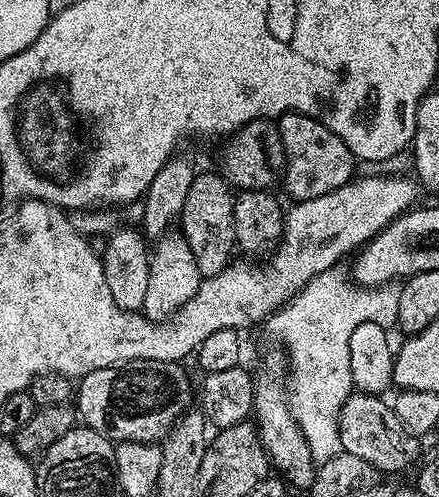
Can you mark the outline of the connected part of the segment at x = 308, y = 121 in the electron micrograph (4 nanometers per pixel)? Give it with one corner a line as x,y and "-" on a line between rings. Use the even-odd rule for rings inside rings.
283,114
276,122
282,141
282,151
286,153
286,165
280,175
280,186
294,202
316,200
336,188
346,185
355,177
354,153
322,122
307,114

